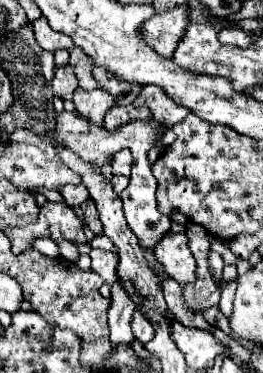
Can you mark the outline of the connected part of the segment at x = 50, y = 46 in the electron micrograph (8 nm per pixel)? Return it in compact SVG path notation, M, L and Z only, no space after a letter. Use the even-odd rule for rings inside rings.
M40 16L38 20L34 20L32 26L34 26L36 40L38 40L38 44L40 44L44 50L54 52L54 50L60 50L60 48L66 48L66 50L68 50L68 48L74 46L74 42L70 42L70 36L58 34L56 30L52 30L50 24L46 22L46 18L42 18L42 16Z

